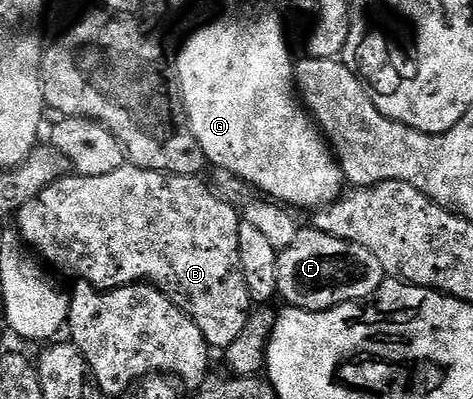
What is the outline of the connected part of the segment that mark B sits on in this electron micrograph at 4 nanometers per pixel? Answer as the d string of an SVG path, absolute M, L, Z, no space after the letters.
M133 165L116 169L116 173L104 173L104 177L84 177L83 175L70 173L67 174L66 178L56 180L51 187L44 189L44 193L40 193L32 201L28 201L28 205L20 208L16 216L16 222L18 222L16 230L21 236L23 244L35 256L45 260L59 276L67 275L68 278L74 279L73 281L78 283L90 283L100 291L114 291L117 287L129 287L131 283L157 287L162 294L168 296L197 325L200 333L204 333L206 344L211 349L218 349L218 347L219 349L225 349L232 345L232 341L236 341L236 337L240 337L240 333L244 330L244 325L248 321L252 310L250 295L247 293L244 273L238 256L240 211L239 208L238 211L234 208L235 204L233 202L223 199L221 195L211 190L207 184L206 188L201 183L202 181L201 178L192 175L165 175L162 171L149 171Z

